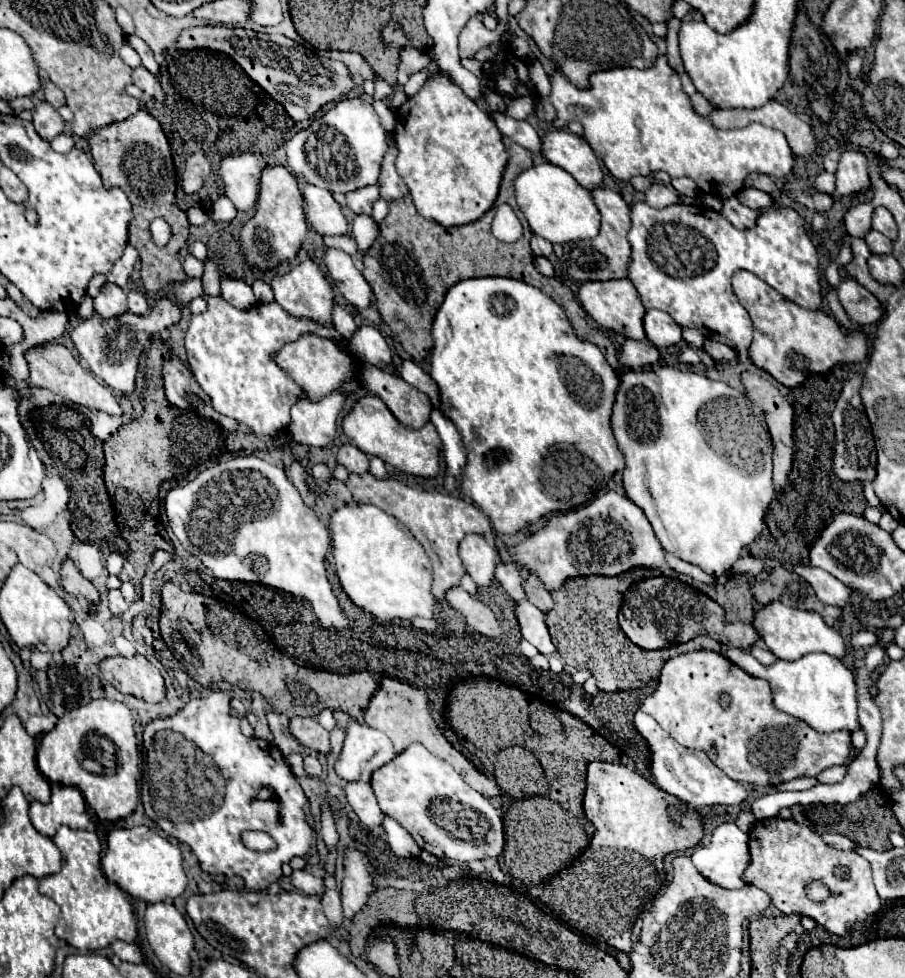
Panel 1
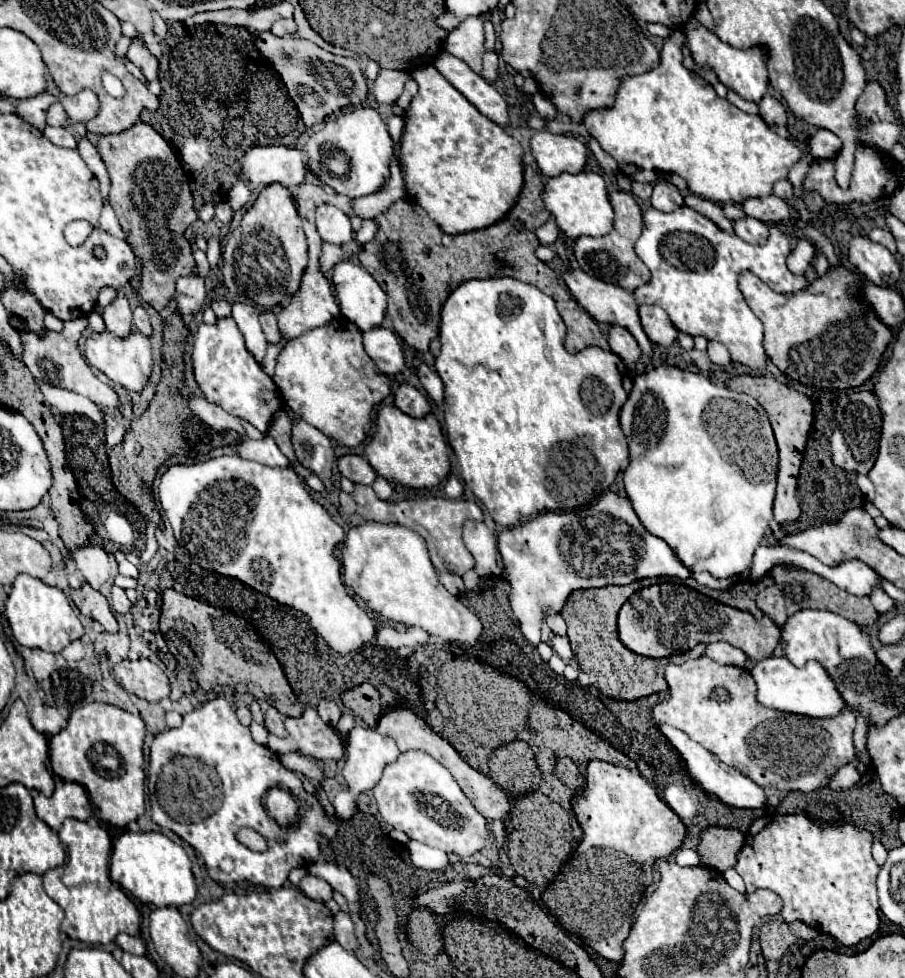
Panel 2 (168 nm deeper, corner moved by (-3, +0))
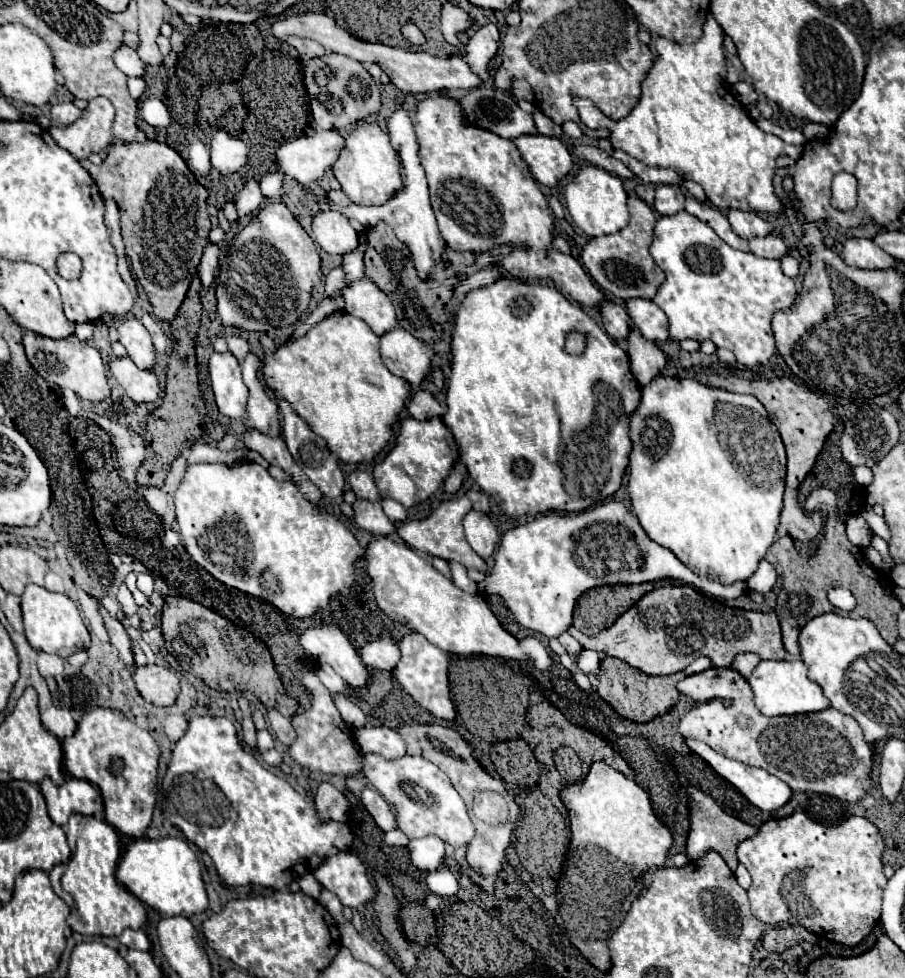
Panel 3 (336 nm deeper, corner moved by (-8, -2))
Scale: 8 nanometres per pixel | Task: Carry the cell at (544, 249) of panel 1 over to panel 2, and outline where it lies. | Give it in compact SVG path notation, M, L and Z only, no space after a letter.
M553 216L537 230L537 238L539 238L539 242L545 244L545 246L553 244L555 238L557 238L557 234L559 234L559 228L557 228L557 222L555 222Z

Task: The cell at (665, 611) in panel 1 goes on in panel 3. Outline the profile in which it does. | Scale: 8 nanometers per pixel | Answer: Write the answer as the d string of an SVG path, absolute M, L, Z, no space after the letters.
M664 586L644 594L596 638L584 636L574 626L570 626L568 632L584 648L616 656L652 676L678 672L698 656L708 656L714 666L728 668L740 652L754 652L762 660L782 660L786 654L774 612L736 610L706 594L702 594L700 600L700 594L690 586Z

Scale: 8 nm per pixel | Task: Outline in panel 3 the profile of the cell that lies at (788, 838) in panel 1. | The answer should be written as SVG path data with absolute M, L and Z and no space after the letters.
M794 812L792 816L764 822L756 836L738 844L736 856L752 876L748 900L752 914L758 920L764 924L800 924L816 936L830 938L846 946L856 946L874 930L880 920L882 890L886 886L886 876L882 872L882 852L884 840L878 828L866 818L850 816L838 826L822 826L810 820L804 812Z

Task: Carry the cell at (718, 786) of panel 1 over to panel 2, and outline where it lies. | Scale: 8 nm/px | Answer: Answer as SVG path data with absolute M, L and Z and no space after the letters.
M659 724L659 730L669 738L669 742L677 748L677 752L681 754L681 758L685 760L687 764L687 770L691 774L691 778L707 792L711 794L713 798L719 798L721 802L729 804L729 806L737 806L737 808L763 808L769 798L765 794L765 790L755 784L753 780L749 780L747 776L743 776L741 772L737 772L735 768L723 764L713 752L709 752L707 748L703 748L699 742L691 740L685 732L677 730L677 728L671 728L671 726L665 726L665 724Z

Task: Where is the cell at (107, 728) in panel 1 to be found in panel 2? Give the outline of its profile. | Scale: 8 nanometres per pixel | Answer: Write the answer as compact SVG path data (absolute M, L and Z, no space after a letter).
M85 704L71 712L67 728L49 740L51 770L81 784L101 812L99 818L111 826L125 828L145 812L145 724L139 716L111 704Z

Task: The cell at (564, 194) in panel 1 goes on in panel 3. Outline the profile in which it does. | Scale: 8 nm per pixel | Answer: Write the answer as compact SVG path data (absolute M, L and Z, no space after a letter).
M586 166L576 176L576 182L566 186L566 208L574 220L574 224L584 230L588 236L606 236L622 230L630 216L626 208L626 192L622 188L622 180L598 166Z

